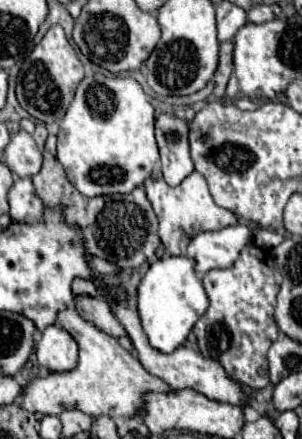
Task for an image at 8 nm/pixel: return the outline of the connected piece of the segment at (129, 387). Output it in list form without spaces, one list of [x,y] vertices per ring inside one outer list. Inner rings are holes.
[[[70,306],[66,312],[62,312],[62,316],[58,316],[58,326],[62,326],[78,342],[78,348],[80,348],[78,366],[72,372],[64,372],[64,374],[54,372],[44,378],[32,378],[22,388],[22,394],[18,396],[18,402],[24,410],[28,410],[32,414],[58,416],[64,410],[78,408],[78,410],[90,414],[92,418],[102,416],[102,414],[106,414],[110,418],[118,418],[118,416],[134,418],[144,408],[146,394],[172,392],[172,388],[164,380],[146,372],[144,366],[132,354],[128,354],[120,346],[118,340],[114,340],[112,336],[106,336],[104,332],[98,332],[98,328],[94,328],[94,324],[82,320],[78,316],[78,312],[74,310],[74,306]]]

